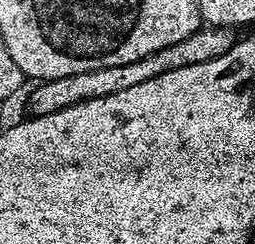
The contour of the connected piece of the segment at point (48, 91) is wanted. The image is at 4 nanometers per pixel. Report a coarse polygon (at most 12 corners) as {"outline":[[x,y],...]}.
{"outline":[[203,25],[144,60],[39,81],[30,114],[48,116],[233,48],[228,26]]}

